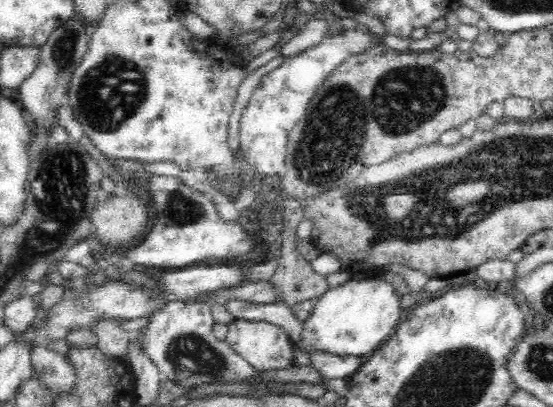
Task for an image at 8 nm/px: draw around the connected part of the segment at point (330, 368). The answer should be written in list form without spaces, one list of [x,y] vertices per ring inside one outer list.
[[[327,353],[311,354],[311,365],[325,379],[344,379],[351,377],[363,359],[354,356],[330,356]]]

